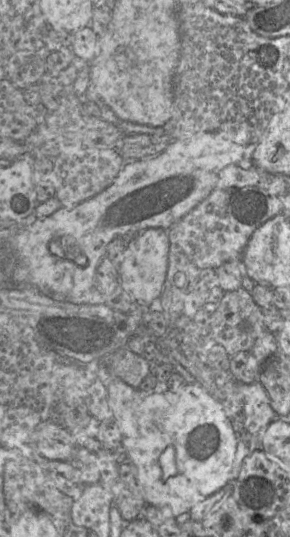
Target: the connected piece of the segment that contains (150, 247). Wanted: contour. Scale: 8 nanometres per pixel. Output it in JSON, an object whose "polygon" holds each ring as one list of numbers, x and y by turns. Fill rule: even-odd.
{"polygon":[[162,228,141,231,126,245,123,260,117,269,121,287,136,301,150,306,161,296,168,270,169,249,168,230]]}

